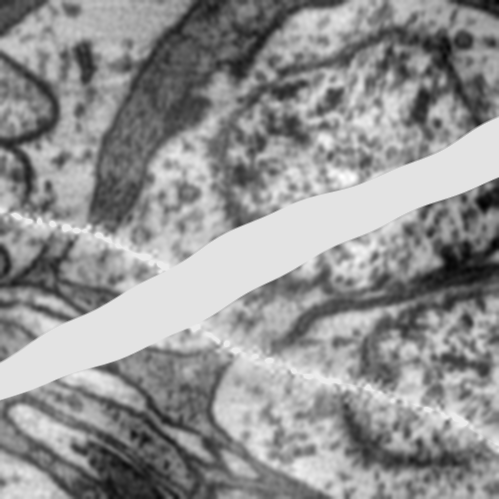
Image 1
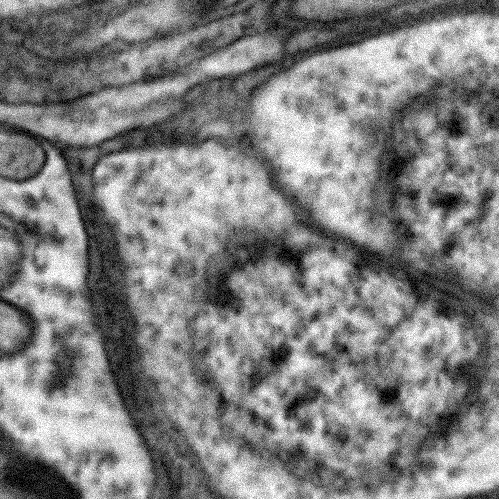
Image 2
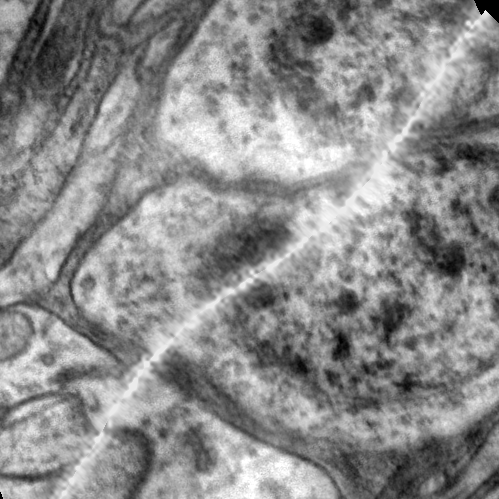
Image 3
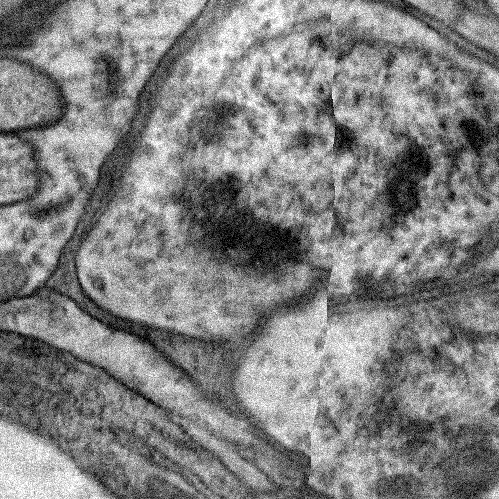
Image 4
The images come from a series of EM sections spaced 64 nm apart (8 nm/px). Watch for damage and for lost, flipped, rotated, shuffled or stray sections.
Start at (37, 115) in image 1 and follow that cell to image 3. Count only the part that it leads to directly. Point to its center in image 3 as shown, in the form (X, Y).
(94, 478)

